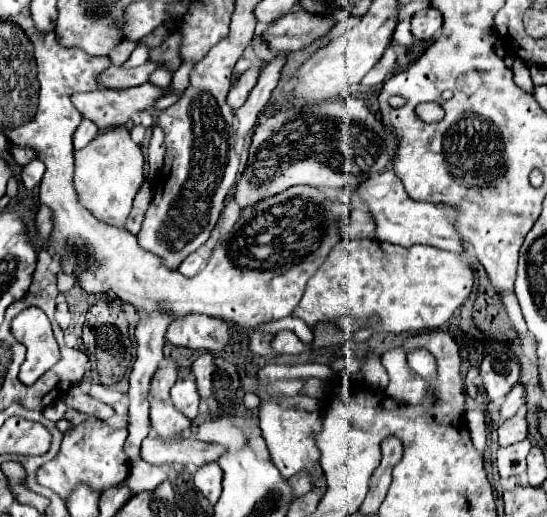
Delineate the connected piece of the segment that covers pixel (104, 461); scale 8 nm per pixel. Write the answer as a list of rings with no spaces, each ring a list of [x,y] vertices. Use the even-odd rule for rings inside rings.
[[[87,419],[79,425],[73,425],[69,431],[63,433],[63,441],[61,441],[57,457],[47,461],[37,471],[37,481],[53,489],[63,501],[67,501],[69,491],[73,491],[77,483],[89,483],[93,491],[103,493],[123,483],[129,475],[127,455],[123,453],[125,439],[127,439],[127,429],[113,429],[105,421]]]

